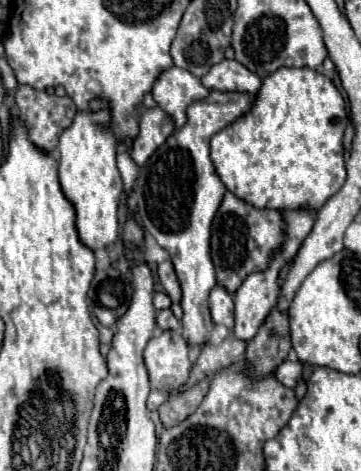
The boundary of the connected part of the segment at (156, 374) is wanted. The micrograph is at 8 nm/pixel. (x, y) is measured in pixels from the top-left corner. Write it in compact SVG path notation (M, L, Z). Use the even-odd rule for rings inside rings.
M162 330L144 348L144 362L150 374L150 386L162 392L178 390L190 372L188 342L176 330Z

